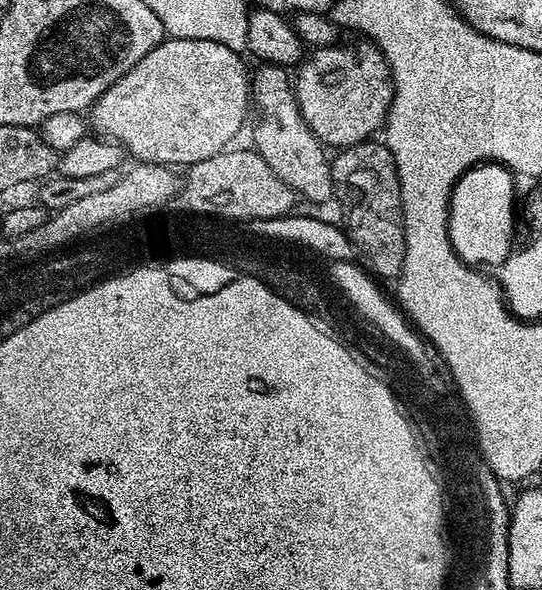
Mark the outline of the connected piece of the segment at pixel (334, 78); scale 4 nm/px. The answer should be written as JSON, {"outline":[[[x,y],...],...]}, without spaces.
{"outline":[[[357,40],[351,46],[319,46],[311,49],[296,67],[292,78],[294,99],[307,128],[327,148],[345,148],[373,139],[386,125],[386,117],[394,99],[394,79],[380,47],[369,40]]]}

